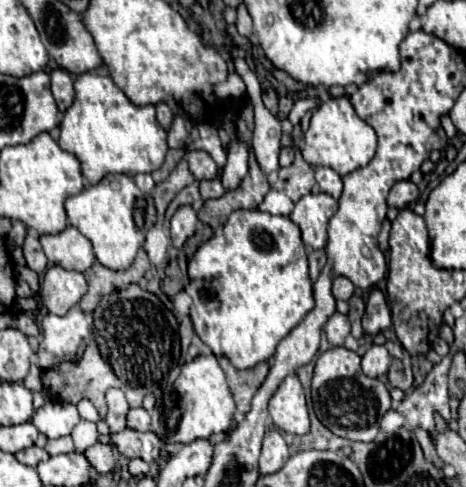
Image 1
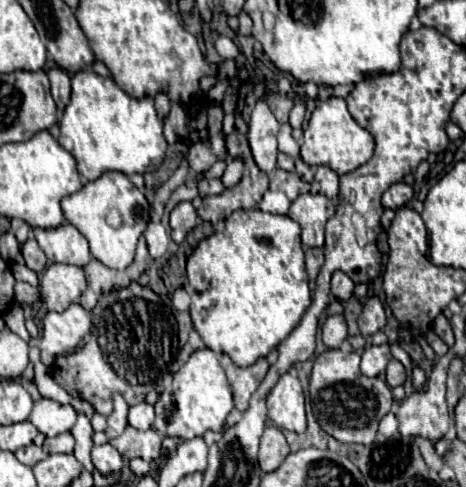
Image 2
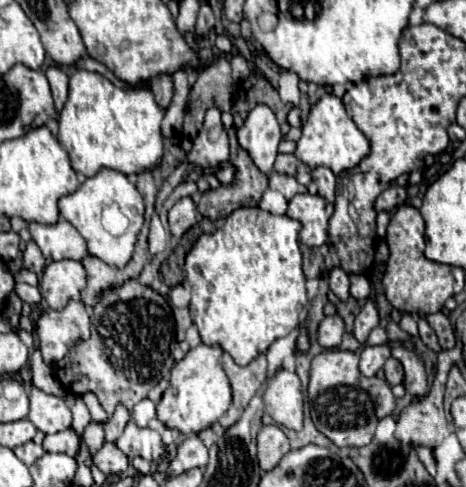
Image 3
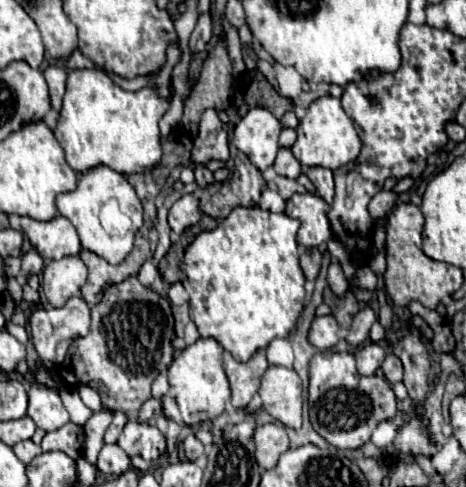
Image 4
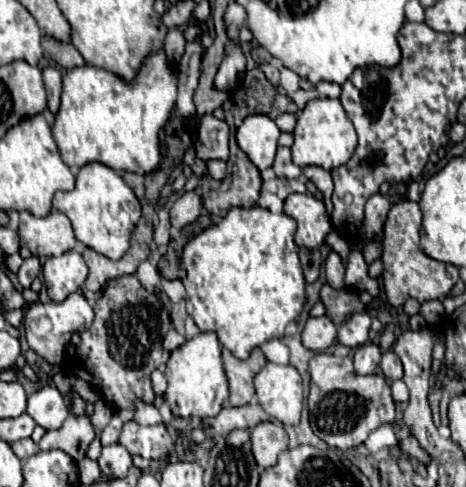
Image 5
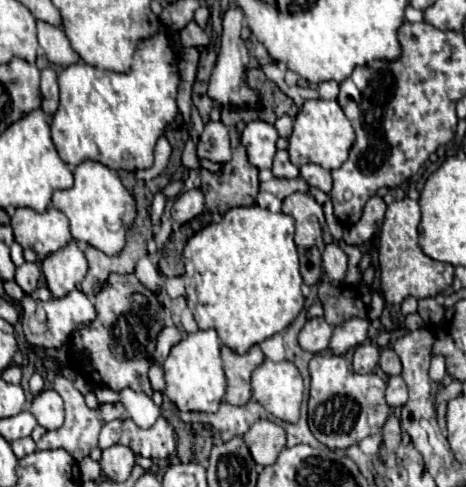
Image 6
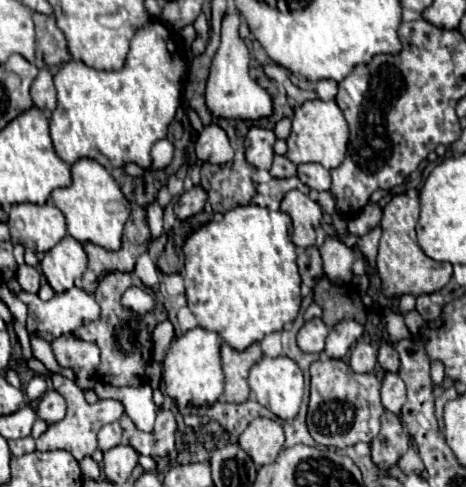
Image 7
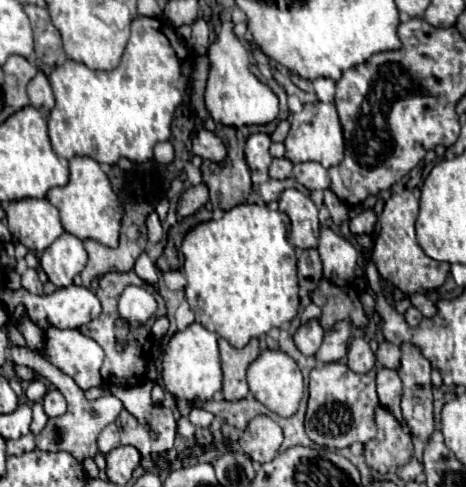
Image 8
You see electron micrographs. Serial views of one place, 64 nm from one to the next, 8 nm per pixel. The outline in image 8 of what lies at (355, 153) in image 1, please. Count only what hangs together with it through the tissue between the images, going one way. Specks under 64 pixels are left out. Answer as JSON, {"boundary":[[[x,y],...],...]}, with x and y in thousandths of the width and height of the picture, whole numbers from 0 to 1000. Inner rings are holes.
{"boundary":[[[670,209],[652,214],[648,230],[622,238],[622,271],[609,287],[614,300],[614,324],[631,337],[639,333],[687,333],[695,345],[721,341],[738,324],[738,283],[734,283],[734,263],[725,246],[721,218],[695,214],[695,209]]]}

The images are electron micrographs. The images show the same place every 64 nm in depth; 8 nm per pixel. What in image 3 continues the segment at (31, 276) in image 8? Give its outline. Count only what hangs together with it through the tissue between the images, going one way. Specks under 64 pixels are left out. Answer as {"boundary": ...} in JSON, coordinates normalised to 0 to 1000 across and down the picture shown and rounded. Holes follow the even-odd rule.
{"boundary":[[[60,497],[56,501],[56,513],[52,513],[52,538],[47,538],[47,550],[64,554],[64,559],[77,559],[82,567],[90,563],[99,546],[99,534],[86,517],[86,509],[77,509],[77,497]]]}

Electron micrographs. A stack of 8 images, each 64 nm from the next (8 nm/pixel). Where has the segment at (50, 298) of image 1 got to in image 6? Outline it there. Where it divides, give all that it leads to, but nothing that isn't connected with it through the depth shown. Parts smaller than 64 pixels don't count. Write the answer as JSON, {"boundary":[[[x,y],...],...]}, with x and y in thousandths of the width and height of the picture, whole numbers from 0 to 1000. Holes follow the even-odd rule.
{"boundary":[[[150,493],[129,513],[103,522],[90,534],[90,559],[112,608],[133,612],[176,579],[189,559],[189,542],[180,517],[163,505],[159,493]]]}

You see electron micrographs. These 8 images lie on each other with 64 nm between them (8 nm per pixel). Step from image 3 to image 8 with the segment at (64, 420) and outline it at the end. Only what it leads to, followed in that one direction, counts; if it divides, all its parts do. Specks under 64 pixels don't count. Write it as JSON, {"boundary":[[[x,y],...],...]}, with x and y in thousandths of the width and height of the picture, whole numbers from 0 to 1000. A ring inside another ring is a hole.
{"boundary":[[[120,797],[99,805],[90,830],[94,830],[94,842],[103,854],[133,854],[142,846],[142,821],[137,821],[133,805]]]}

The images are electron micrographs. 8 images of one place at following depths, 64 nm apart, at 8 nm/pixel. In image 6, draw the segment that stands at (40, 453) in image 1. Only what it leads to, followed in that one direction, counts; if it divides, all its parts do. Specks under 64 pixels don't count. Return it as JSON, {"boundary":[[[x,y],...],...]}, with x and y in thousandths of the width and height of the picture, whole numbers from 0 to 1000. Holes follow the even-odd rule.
{"boundary":[[[64,895],[60,899],[43,899],[43,903],[30,903],[21,916],[26,916],[26,924],[30,924],[30,932],[39,940],[47,940],[56,932],[69,932],[77,924],[77,912],[73,912],[73,903]]]}

